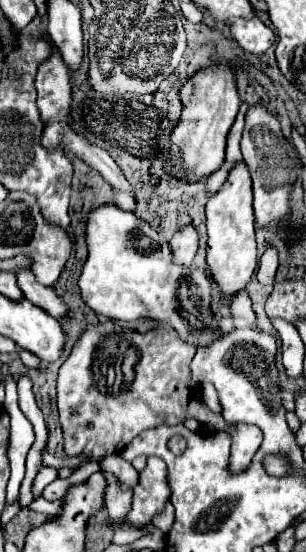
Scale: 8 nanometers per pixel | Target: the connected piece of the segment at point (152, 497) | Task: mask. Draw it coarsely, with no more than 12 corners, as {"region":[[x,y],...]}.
{"region":[[149,457],[127,515],[137,527],[163,511],[167,465]]}

